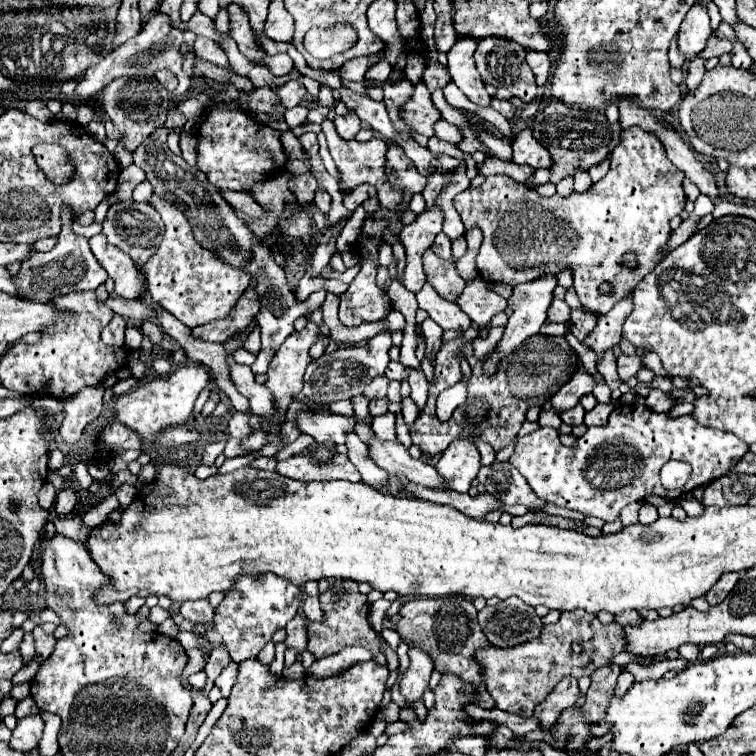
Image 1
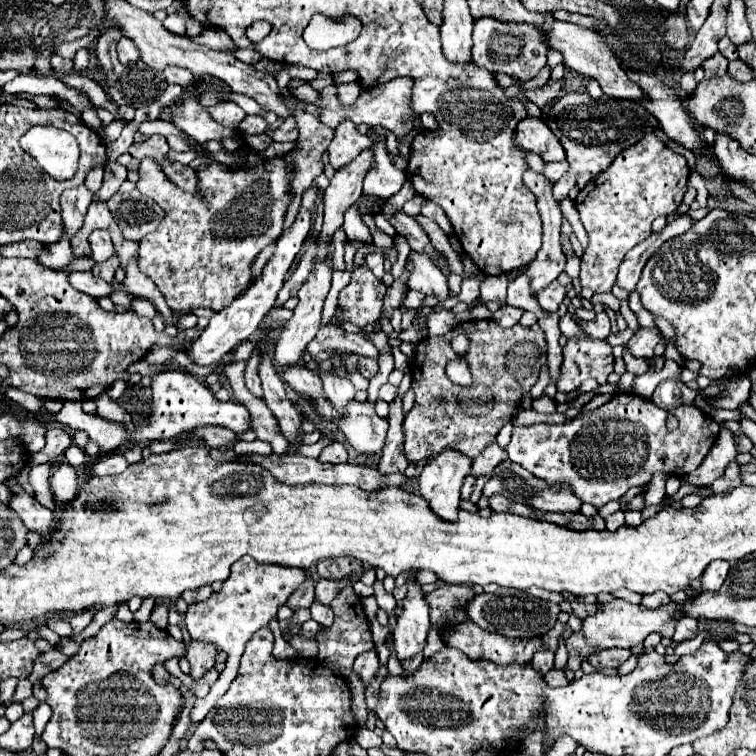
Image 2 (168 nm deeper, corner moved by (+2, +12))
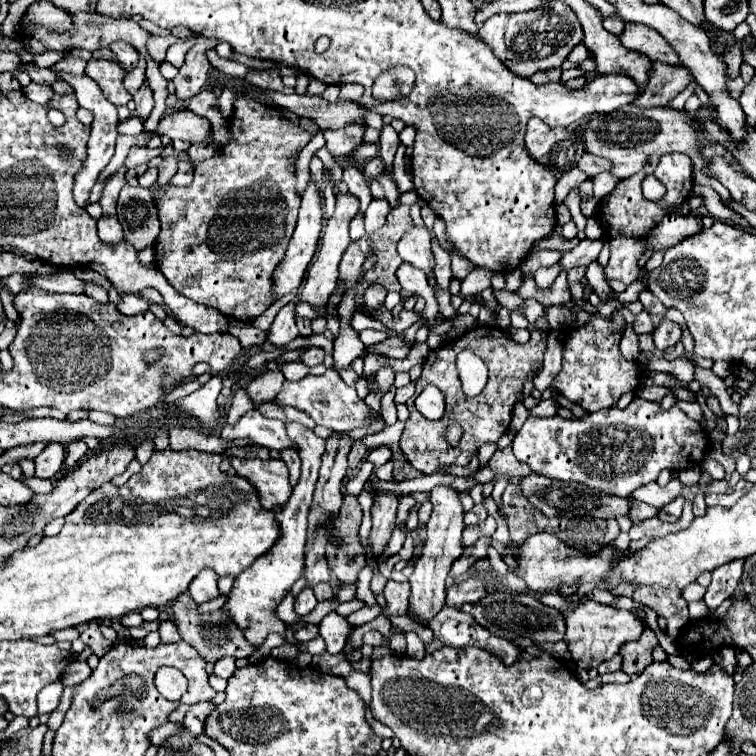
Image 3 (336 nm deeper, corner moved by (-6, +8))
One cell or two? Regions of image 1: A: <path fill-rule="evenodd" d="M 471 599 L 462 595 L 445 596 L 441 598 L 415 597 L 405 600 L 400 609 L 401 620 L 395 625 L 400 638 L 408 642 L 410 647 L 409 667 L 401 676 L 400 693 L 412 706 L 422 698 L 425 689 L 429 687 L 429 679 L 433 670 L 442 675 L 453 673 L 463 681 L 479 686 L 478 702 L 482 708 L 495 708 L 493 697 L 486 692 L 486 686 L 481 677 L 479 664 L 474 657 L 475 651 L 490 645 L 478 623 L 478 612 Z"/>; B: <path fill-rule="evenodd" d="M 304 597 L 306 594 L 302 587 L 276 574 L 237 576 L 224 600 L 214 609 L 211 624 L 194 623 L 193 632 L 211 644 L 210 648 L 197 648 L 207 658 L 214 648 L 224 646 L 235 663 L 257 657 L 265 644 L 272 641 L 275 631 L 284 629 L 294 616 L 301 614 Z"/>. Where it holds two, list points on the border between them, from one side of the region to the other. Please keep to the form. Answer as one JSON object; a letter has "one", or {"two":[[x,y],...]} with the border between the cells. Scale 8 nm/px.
{"A":{"two":[[409,646],[415,645],[424,650],[433,661],[434,668]]},"B":"one"}

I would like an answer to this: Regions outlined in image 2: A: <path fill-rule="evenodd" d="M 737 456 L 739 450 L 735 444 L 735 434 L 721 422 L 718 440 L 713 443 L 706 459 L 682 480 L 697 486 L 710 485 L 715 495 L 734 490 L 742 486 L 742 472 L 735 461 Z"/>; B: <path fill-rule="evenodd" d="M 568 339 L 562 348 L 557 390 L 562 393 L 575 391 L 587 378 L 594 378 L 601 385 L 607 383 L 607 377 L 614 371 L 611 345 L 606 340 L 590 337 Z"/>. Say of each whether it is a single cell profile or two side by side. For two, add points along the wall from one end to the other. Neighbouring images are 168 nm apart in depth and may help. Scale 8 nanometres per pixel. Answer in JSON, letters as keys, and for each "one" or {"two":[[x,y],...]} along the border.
{"A":{"two":[[735,463],[732,462],[719,477],[709,484]]},"B":"one"}

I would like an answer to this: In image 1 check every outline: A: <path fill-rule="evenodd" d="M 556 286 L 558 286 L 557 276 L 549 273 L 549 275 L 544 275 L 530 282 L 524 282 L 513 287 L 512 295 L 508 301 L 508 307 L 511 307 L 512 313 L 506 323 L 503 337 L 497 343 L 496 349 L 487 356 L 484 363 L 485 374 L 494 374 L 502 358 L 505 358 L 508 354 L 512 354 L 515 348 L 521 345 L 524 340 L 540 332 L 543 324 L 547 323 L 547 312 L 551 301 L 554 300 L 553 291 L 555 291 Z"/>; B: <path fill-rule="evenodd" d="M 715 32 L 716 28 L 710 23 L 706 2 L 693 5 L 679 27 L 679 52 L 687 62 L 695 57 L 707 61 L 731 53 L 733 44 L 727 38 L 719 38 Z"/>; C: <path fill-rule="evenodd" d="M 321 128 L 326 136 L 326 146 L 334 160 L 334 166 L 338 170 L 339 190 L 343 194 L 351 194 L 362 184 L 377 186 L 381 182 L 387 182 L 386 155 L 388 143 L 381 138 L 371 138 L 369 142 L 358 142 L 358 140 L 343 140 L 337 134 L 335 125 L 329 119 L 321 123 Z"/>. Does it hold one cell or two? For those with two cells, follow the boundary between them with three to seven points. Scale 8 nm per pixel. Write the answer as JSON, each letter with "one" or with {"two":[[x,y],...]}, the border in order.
{"A":"one","B":{"two":[[714,27],[705,42],[698,56]]},"C":"one"}

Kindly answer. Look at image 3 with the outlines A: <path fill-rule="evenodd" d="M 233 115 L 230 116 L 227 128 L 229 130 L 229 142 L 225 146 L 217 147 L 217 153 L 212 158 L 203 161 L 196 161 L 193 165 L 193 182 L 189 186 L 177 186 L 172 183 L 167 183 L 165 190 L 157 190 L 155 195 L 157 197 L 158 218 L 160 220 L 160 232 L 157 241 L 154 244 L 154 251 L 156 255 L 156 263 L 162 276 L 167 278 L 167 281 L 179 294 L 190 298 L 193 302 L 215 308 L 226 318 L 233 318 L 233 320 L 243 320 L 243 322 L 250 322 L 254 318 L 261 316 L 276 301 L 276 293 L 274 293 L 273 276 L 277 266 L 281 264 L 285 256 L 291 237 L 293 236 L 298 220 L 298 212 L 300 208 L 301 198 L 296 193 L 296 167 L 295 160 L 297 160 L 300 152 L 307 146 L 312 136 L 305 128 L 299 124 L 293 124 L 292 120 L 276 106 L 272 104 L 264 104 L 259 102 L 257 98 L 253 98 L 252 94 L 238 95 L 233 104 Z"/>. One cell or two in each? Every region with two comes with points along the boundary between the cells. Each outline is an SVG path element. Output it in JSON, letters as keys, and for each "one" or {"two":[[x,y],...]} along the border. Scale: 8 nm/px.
{"A":"one"}

